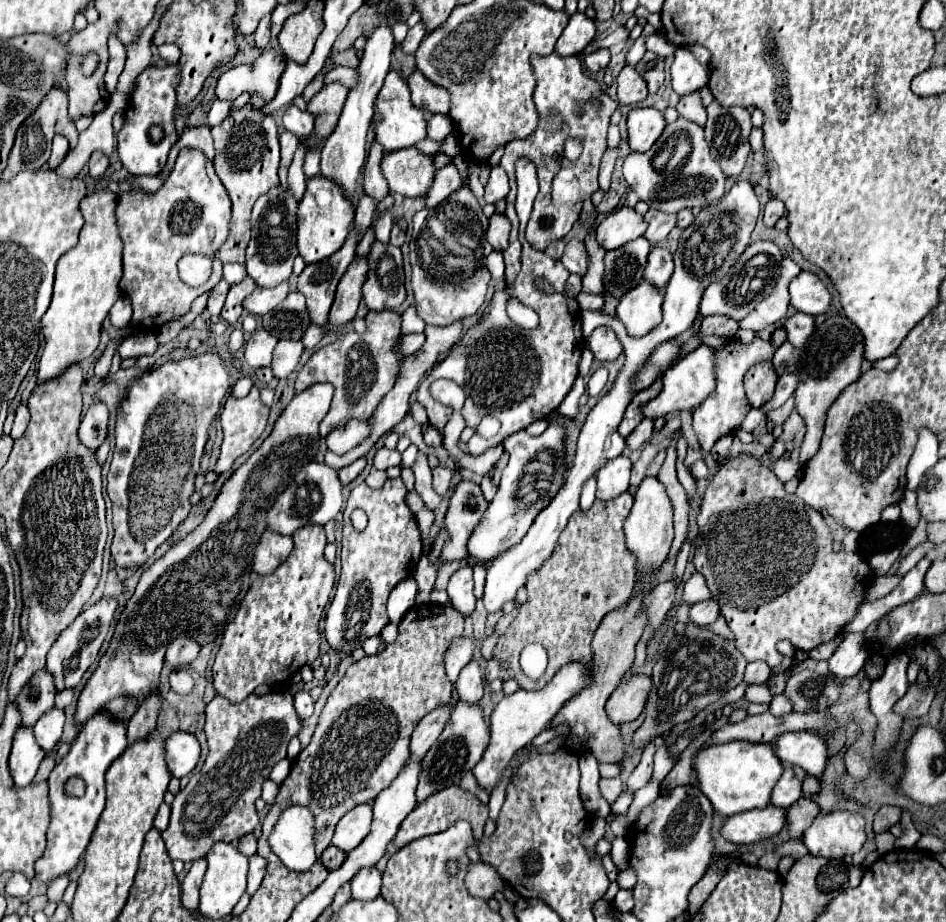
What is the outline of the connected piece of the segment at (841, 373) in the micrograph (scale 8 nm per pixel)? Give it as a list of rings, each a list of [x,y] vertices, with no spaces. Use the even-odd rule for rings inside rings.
[[[844,315],[828,317],[820,327],[816,327],[812,339],[808,339],[798,359],[800,383],[794,391],[796,411],[806,421],[806,437],[800,447],[800,463],[808,463],[808,459],[816,455],[820,447],[822,429],[824,429],[824,415],[828,407],[836,401],[836,397],[844,391],[844,387],[848,387],[850,383],[854,383],[860,377],[862,361],[864,361],[864,335]]]

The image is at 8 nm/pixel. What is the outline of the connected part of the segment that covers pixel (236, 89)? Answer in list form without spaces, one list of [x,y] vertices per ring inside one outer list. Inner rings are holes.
[[[266,49],[252,65],[238,65],[222,73],[216,83],[216,97],[234,101],[242,91],[248,91],[270,102],[277,93],[282,71],[284,57],[273,49]]]

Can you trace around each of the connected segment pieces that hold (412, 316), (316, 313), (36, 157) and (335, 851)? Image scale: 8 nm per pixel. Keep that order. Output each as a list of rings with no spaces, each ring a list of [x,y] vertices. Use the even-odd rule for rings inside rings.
[[[408,307],[404,313],[402,313],[402,335],[406,333],[420,333],[424,331],[424,321],[416,315],[416,309],[414,307]]]
[[[352,223],[352,229],[344,241],[344,245],[330,257],[306,265],[304,271],[298,277],[298,291],[306,297],[306,305],[310,311],[312,323],[324,325],[328,321],[328,311],[334,301],[336,285],[346,273],[350,261],[354,259],[354,251],[358,245],[358,231],[356,223]]]
[[[52,87],[44,99],[40,101],[40,105],[34,109],[34,113],[20,125],[20,129],[16,131],[16,141],[14,147],[10,151],[8,157],[8,165],[2,171],[2,179],[10,181],[16,173],[20,171],[36,171],[40,169],[48,157],[50,157],[50,147],[52,147],[52,137],[56,133],[62,133],[69,139],[70,149],[74,149],[78,143],[79,133],[74,127],[74,123],[68,119],[68,95],[64,89],[60,87]]]
[[[334,845],[326,847],[326,849],[324,849],[324,853],[322,853],[322,857],[320,857],[320,861],[324,863],[324,867],[326,867],[328,871],[338,869],[338,867],[344,863],[344,859],[346,859],[346,853],[344,853],[342,849],[334,847]]]

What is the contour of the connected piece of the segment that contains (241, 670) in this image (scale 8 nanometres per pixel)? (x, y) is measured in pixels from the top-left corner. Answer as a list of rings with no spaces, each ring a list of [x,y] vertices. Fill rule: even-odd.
[[[308,523],[294,535],[294,551],[274,573],[258,577],[236,619],[226,627],[212,667],[214,689],[232,703],[246,699],[262,683],[284,683],[320,655],[320,617],[334,585],[334,565],[324,559],[324,527]]]

